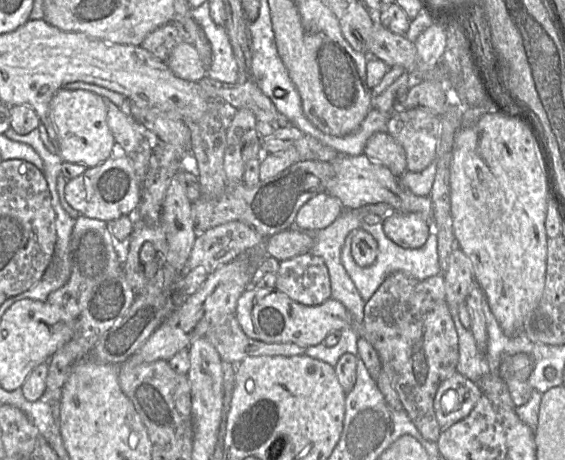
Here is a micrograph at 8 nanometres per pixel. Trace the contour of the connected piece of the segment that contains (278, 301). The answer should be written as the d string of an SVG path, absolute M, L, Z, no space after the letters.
M249 287L237 302L235 316L245 334L267 343L294 343L304 349L320 344L330 332L354 327L360 336L362 324L354 322L345 306L330 297L319 305L298 303L275 288Z

